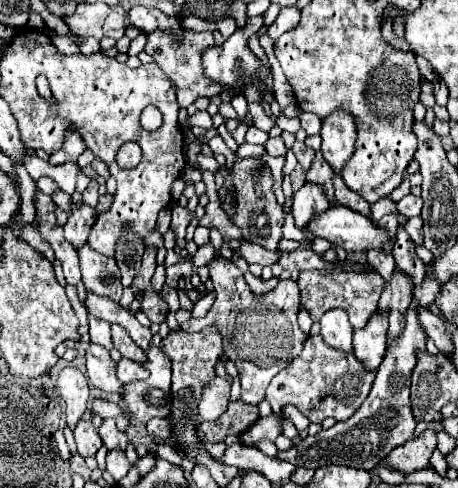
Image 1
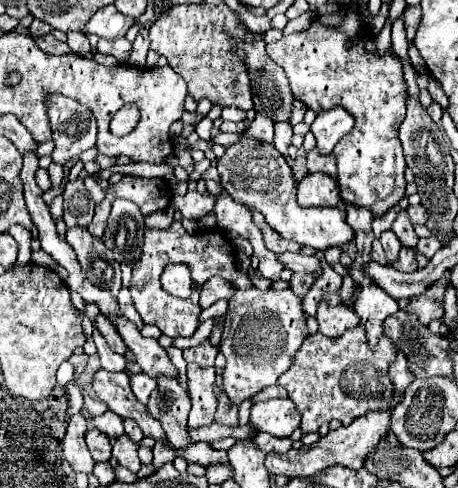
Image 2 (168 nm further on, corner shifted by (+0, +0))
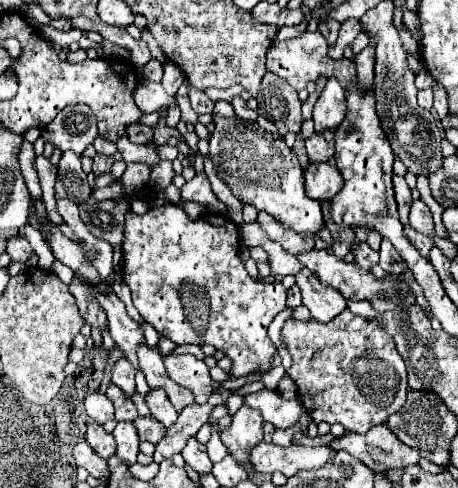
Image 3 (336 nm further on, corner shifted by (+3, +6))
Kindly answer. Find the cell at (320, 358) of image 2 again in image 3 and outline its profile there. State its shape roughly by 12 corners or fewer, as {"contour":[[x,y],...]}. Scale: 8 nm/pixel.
{"contour":[[345,309],[289,319],[297,399],[365,433],[403,407],[405,361]]}

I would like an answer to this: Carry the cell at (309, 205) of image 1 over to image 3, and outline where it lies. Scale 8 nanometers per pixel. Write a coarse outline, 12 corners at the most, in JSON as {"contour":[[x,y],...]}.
{"contour":[[309,163],[305,195],[331,201],[343,187],[333,163]]}

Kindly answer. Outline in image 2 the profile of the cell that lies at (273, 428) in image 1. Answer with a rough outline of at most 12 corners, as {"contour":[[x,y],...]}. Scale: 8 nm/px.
{"contour":[[290,399],[252,405],[250,423],[274,437],[290,437],[300,413]]}

